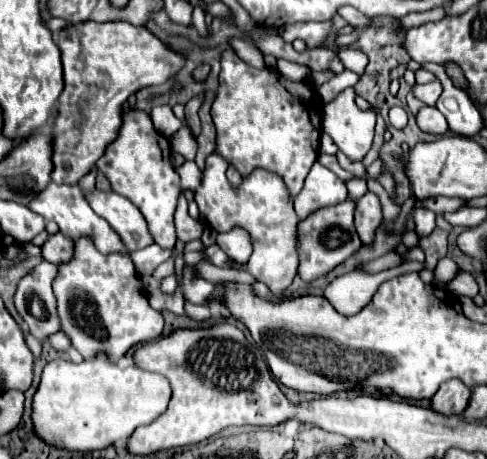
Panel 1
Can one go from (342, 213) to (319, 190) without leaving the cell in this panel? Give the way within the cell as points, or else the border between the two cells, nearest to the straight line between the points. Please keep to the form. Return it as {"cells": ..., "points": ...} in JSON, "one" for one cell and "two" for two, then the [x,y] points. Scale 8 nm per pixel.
{"cells":"two","points":[[301,220],[308,218],[309,214],[315,213],[315,210],[337,205],[347,199]]}

